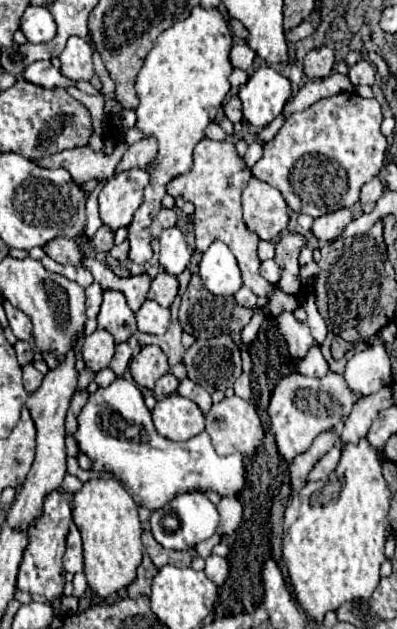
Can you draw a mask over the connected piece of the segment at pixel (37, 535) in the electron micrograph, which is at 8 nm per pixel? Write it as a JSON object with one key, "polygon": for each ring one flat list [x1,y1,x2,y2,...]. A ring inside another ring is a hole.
{"polygon":[[59,489,53,493,45,495,41,515,33,525,27,529,27,547,23,551,23,561,19,565,19,575,17,575,17,589,27,591,27,593,37,593,45,597,47,601,53,601,63,595,63,585,65,585,65,569,63,569,63,553,65,553,65,537,69,535,69,525,73,523,71,519,71,505,63,497]]}

